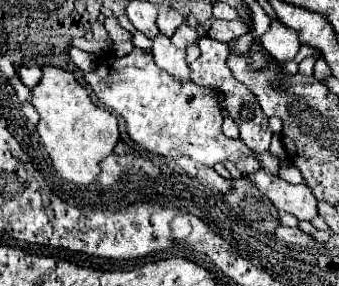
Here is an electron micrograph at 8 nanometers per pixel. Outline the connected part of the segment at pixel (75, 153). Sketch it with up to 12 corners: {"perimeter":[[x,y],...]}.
{"perimeter":[[61,67],[31,105],[59,175],[89,185],[119,141],[113,113]]}

